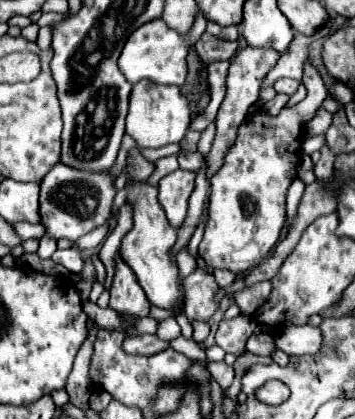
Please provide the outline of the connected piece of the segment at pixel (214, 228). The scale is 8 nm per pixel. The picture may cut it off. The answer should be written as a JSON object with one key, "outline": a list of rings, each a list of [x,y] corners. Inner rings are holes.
{"outline":[[[309,61],[304,64],[302,83],[307,95],[295,107],[283,109],[277,117],[267,115],[263,109],[247,115],[239,127],[235,145],[225,155],[223,167],[211,179],[209,219],[199,245],[199,257],[207,263],[207,267],[243,275],[261,263],[279,241],[287,219],[285,197],[293,179],[291,171],[299,165],[301,157],[299,137],[303,135],[305,123],[315,115],[327,97],[323,79]]]}

